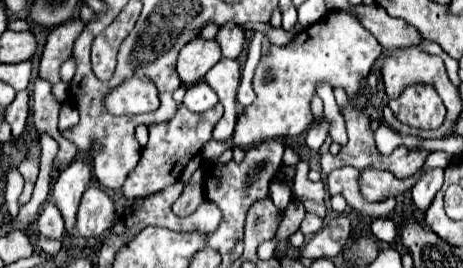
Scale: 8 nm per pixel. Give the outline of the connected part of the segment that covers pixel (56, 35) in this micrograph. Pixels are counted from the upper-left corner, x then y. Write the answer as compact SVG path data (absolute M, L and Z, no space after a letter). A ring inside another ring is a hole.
M70 18L68 22L56 26L46 40L42 62L40 62L40 78L48 80L50 84L58 84L60 64L72 56L72 44L76 36L84 30L86 22L82 18Z

